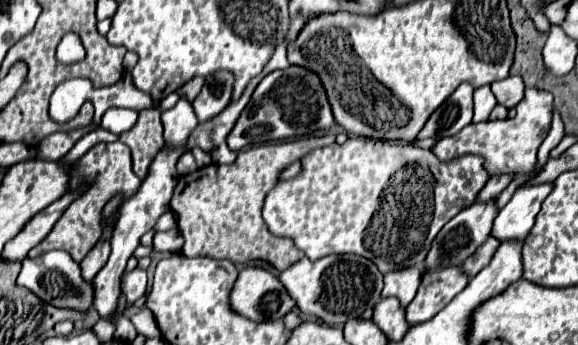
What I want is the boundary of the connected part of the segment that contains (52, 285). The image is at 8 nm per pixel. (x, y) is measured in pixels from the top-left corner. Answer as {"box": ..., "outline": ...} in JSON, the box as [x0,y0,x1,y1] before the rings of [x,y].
{"box":[18,250,94,310],"outline":[[[52,250],[38,258],[24,258],[22,272],[18,276],[18,284],[28,288],[30,292],[34,292],[38,298],[42,298],[54,306],[60,306],[60,308],[86,310],[92,306],[92,300],[94,300],[92,284],[82,280],[80,266],[64,250]]]}

